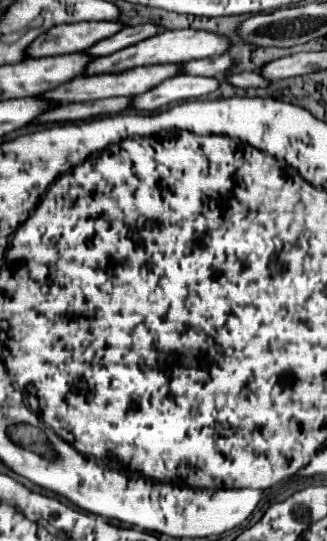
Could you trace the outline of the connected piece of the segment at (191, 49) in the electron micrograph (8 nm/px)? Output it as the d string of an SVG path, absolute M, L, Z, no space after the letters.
M166 30L158 32L156 36L150 36L148 40L142 40L140 44L128 46L124 50L118 50L110 56L102 56L92 60L92 64L84 70L84 76L96 76L100 72L124 72L126 68L134 66L148 66L148 64L182 64L196 58L212 58L220 56L228 50L230 42L218 34L212 32L198 32L198 30Z

